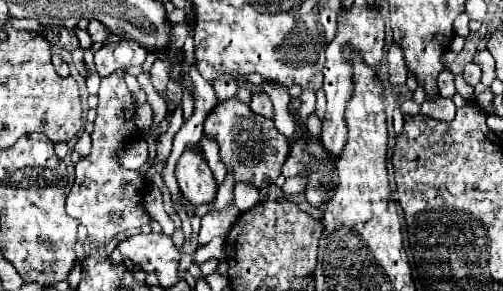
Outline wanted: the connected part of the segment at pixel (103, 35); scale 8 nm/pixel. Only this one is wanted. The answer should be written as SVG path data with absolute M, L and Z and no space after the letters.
M95 20L89 22L87 32L89 32L91 40L97 44L107 44L107 38L111 36L111 30L107 30L107 26L103 26L101 22L95 22Z

